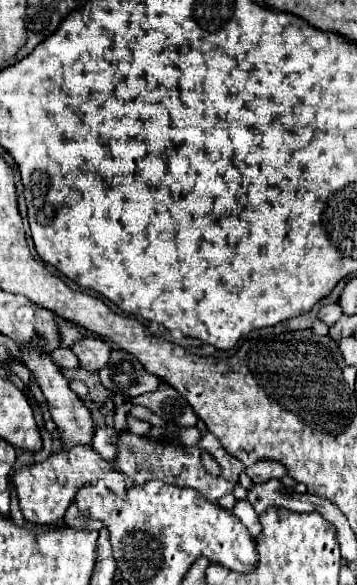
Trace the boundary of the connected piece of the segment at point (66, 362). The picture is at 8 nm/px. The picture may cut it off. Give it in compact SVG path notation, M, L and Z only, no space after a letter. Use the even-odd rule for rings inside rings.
M60 346L56 352L52 352L52 358L62 368L78 368L78 356L72 352L72 348Z

